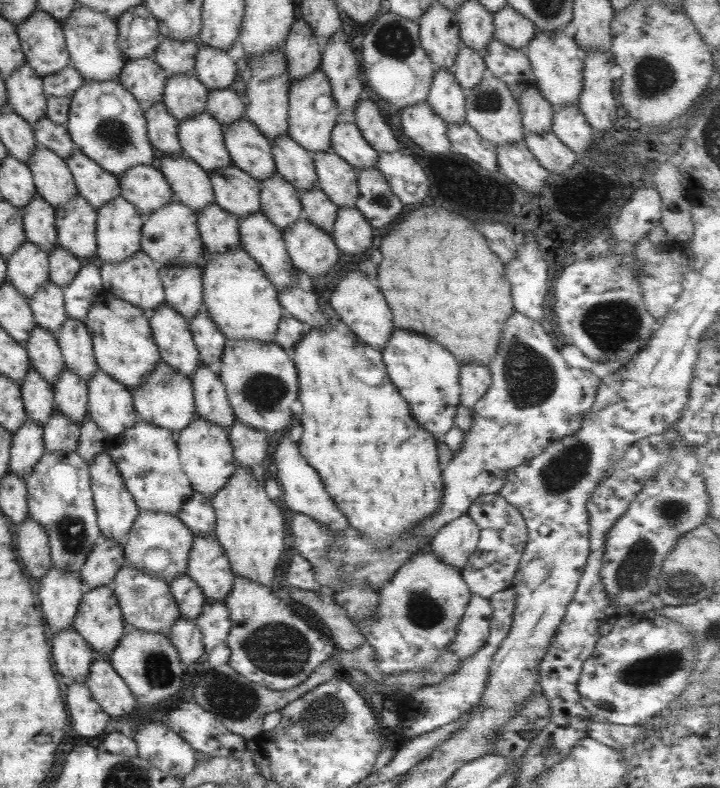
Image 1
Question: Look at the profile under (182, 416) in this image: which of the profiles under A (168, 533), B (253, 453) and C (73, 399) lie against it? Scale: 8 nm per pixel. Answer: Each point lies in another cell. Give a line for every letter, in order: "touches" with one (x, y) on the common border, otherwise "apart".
A: apart
B: apart
C: apart

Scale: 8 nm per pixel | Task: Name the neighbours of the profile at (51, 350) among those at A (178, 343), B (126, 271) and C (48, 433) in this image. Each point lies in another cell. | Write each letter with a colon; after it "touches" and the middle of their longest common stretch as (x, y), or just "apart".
A: apart
B: apart
C: apart

